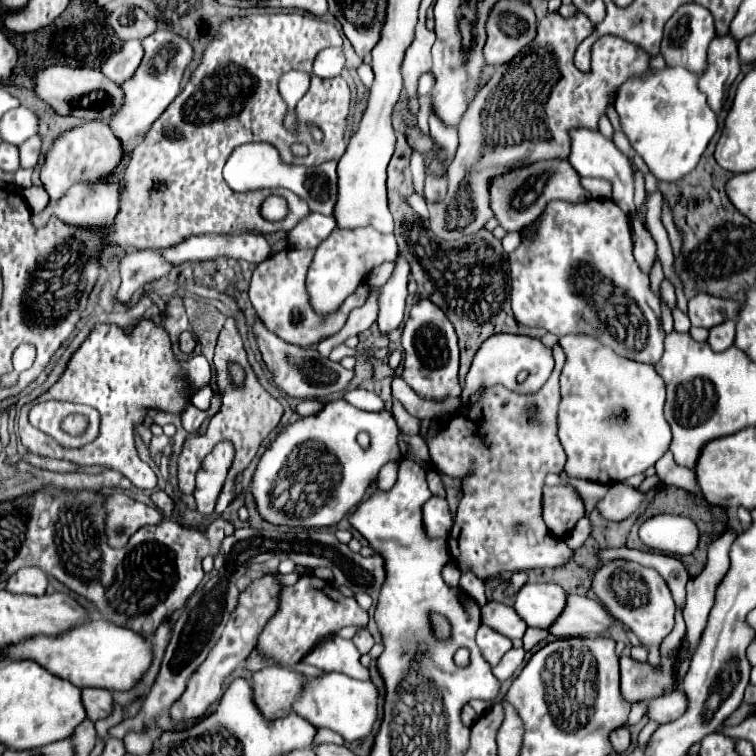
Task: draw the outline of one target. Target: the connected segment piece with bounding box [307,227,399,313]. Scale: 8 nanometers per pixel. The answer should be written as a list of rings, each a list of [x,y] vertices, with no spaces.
[[[357,227],[357,229],[335,229],[319,247],[313,257],[307,275],[307,291],[311,297],[311,305],[317,313],[333,313],[343,301],[345,295],[353,293],[353,289],[361,283],[361,261],[369,265],[381,265],[385,261],[395,261],[397,257],[397,241],[393,235],[383,235],[373,227]]]

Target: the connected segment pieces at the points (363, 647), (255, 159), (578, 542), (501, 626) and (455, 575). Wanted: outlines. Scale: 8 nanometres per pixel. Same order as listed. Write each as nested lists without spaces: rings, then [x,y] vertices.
[[[363,627],[363,629],[357,631],[357,635],[353,637],[353,643],[359,649],[359,653],[369,653],[369,649],[375,645],[375,641],[373,641],[371,633],[367,631],[367,627]]]
[[[247,143],[233,151],[229,157],[223,177],[233,191],[251,191],[251,189],[273,189],[273,187],[285,187],[297,193],[301,199],[309,203],[311,211],[333,215],[333,207],[337,201],[337,161],[327,161],[317,167],[305,167],[305,165],[287,165],[281,161],[277,149],[269,143]]]
[[[583,517],[583,519],[579,519],[579,523],[571,531],[571,535],[567,537],[567,545],[571,549],[579,549],[587,541],[589,535],[591,535],[591,521],[587,517]]]
[[[487,603],[483,609],[481,609],[481,621],[495,629],[497,633],[509,637],[509,639],[521,639],[527,625],[525,621],[513,611],[513,607],[509,605],[503,605],[503,603]]]
[[[449,561],[445,567],[443,567],[443,577],[445,577],[445,583],[451,585],[451,587],[457,587],[459,585],[459,577],[461,577],[461,571],[453,565],[453,561]]]

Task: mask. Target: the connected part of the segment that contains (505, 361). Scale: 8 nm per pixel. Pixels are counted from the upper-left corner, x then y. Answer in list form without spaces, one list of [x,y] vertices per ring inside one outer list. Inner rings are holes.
[[[491,335],[489,339],[485,339],[485,343],[481,343],[481,347],[477,349],[477,355],[473,357],[473,363],[471,363],[471,369],[467,373],[467,379],[465,379],[465,385],[463,385],[463,391],[461,391],[461,403],[463,405],[475,405],[481,395],[485,393],[487,387],[493,387],[493,385],[503,385],[507,387],[509,391],[517,391],[517,393],[523,393],[523,395],[531,395],[531,393],[537,393],[543,383],[549,379],[553,371],[553,355],[551,355],[551,347],[543,345],[541,339],[535,339],[535,337],[525,337],[525,335]],[[527,369],[529,371],[529,377],[525,383],[517,383],[517,373]]]

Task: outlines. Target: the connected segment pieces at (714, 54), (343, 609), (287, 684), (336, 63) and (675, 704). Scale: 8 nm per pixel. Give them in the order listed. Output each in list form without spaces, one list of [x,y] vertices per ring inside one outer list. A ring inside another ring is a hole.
[[[727,33],[723,37],[715,37],[707,51],[707,71],[699,79],[699,89],[707,95],[709,107],[719,113],[731,83],[739,75],[739,57],[737,57],[737,41]]]
[[[301,575],[295,585],[281,591],[279,607],[259,635],[257,649],[265,655],[279,659],[285,665],[297,665],[321,639],[349,625],[367,625],[369,615],[353,597],[341,595],[333,583],[313,575]]]
[[[269,667],[253,675],[253,703],[265,719],[289,715],[295,697],[303,689],[303,677],[285,667]]]
[[[329,47],[319,51],[315,65],[313,65],[313,75],[317,77],[337,77],[341,75],[345,65],[345,57],[343,57],[343,49],[341,47]]]
[[[673,691],[673,693],[667,693],[663,697],[647,701],[645,715],[649,717],[649,721],[663,725],[663,723],[669,723],[669,721],[681,717],[685,713],[685,705],[687,705],[687,701],[685,701],[683,691]]]

